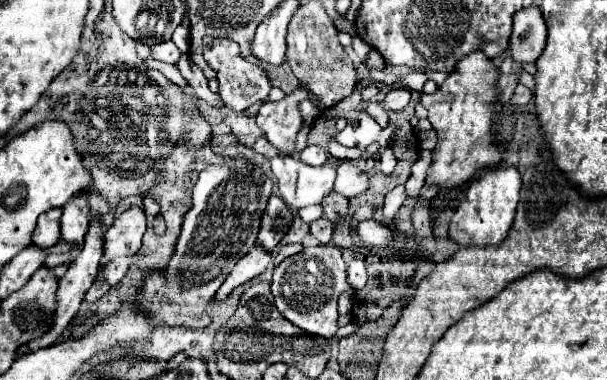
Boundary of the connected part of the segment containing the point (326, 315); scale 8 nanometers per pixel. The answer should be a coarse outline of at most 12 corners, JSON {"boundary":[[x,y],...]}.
{"boundary":[[318,245],[274,267],[276,309],[334,337],[348,291],[340,247]]}

